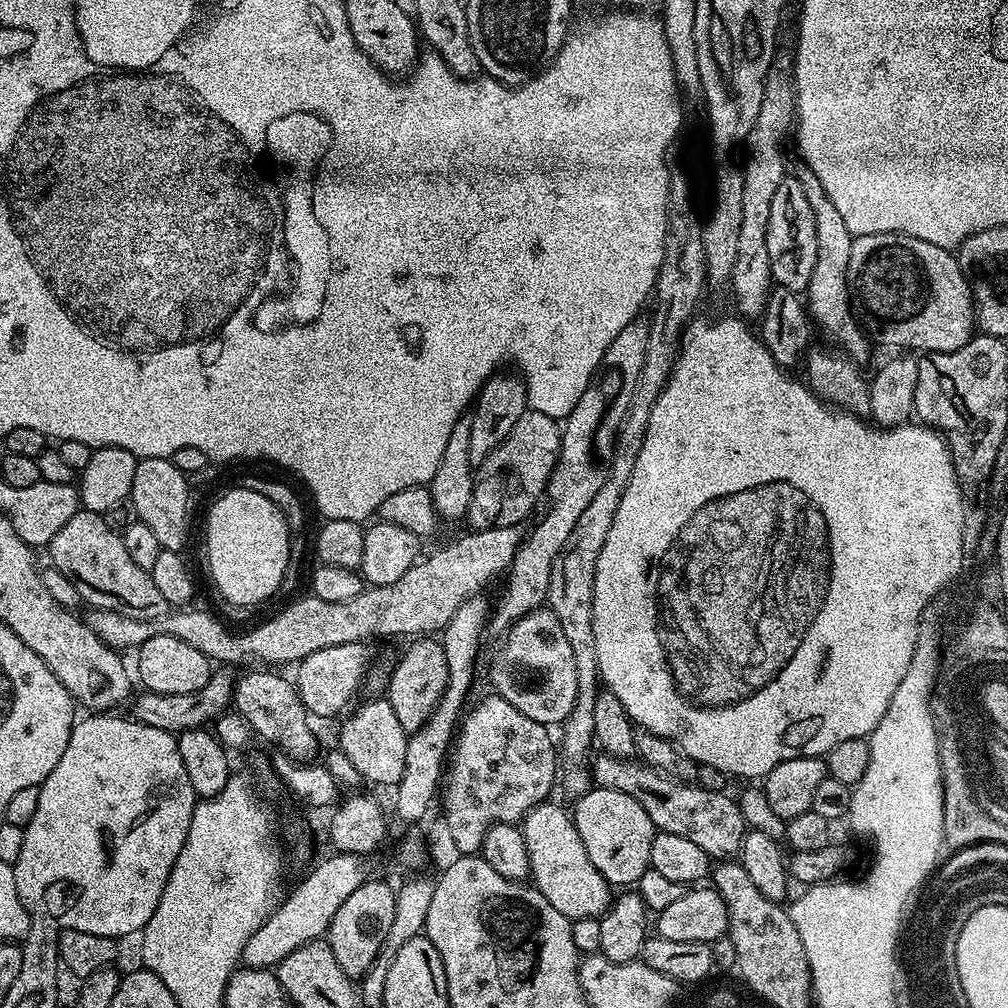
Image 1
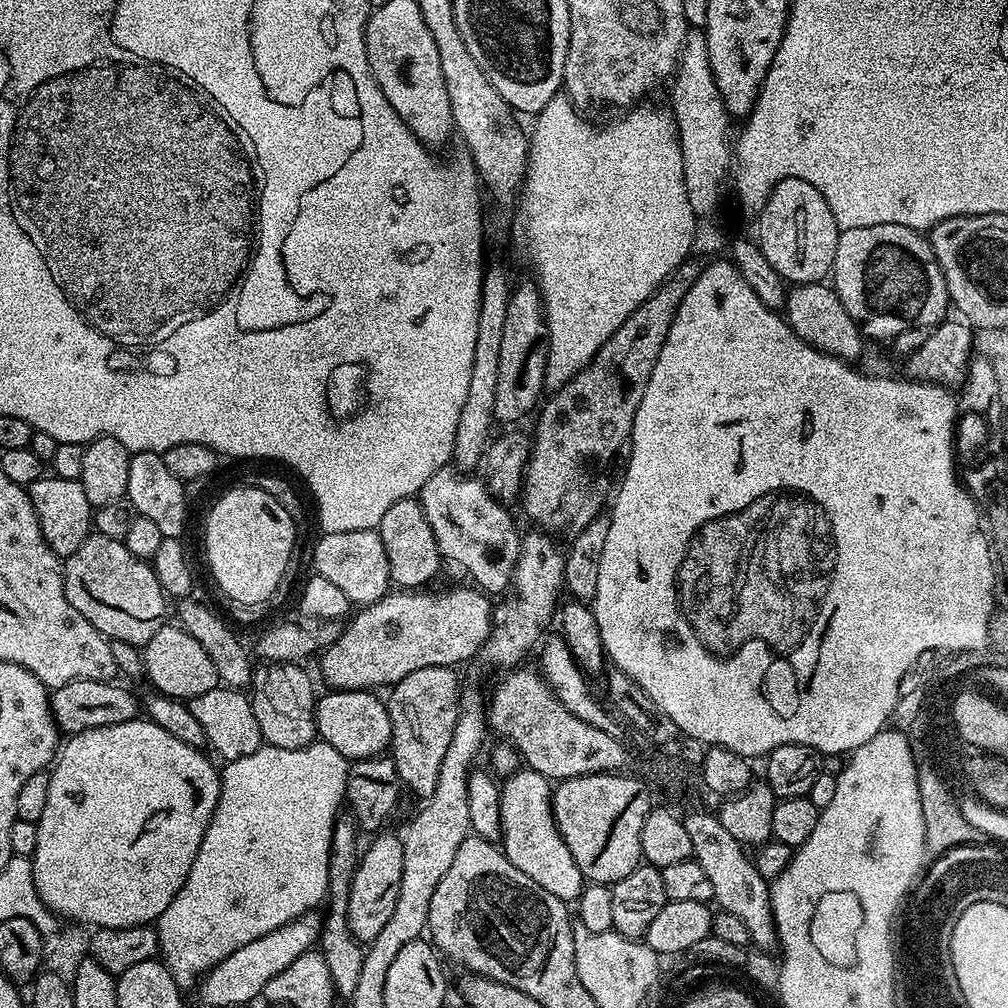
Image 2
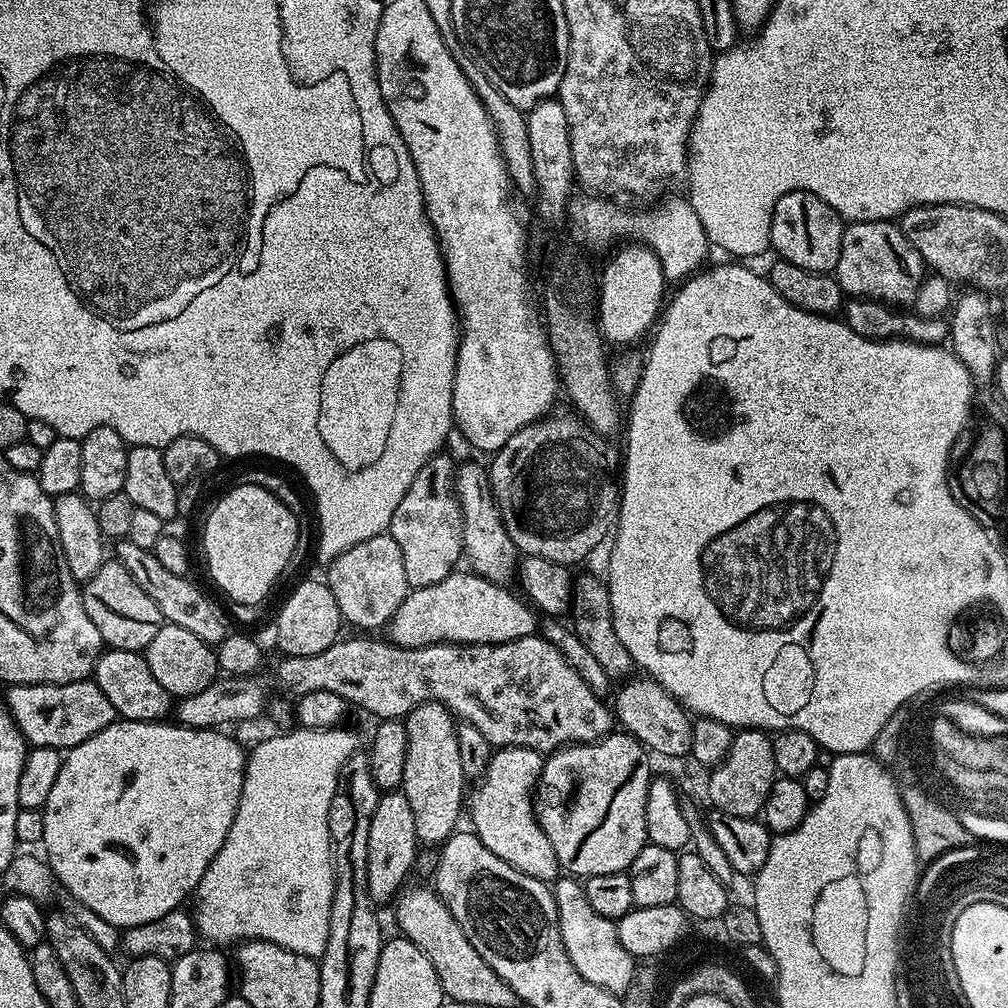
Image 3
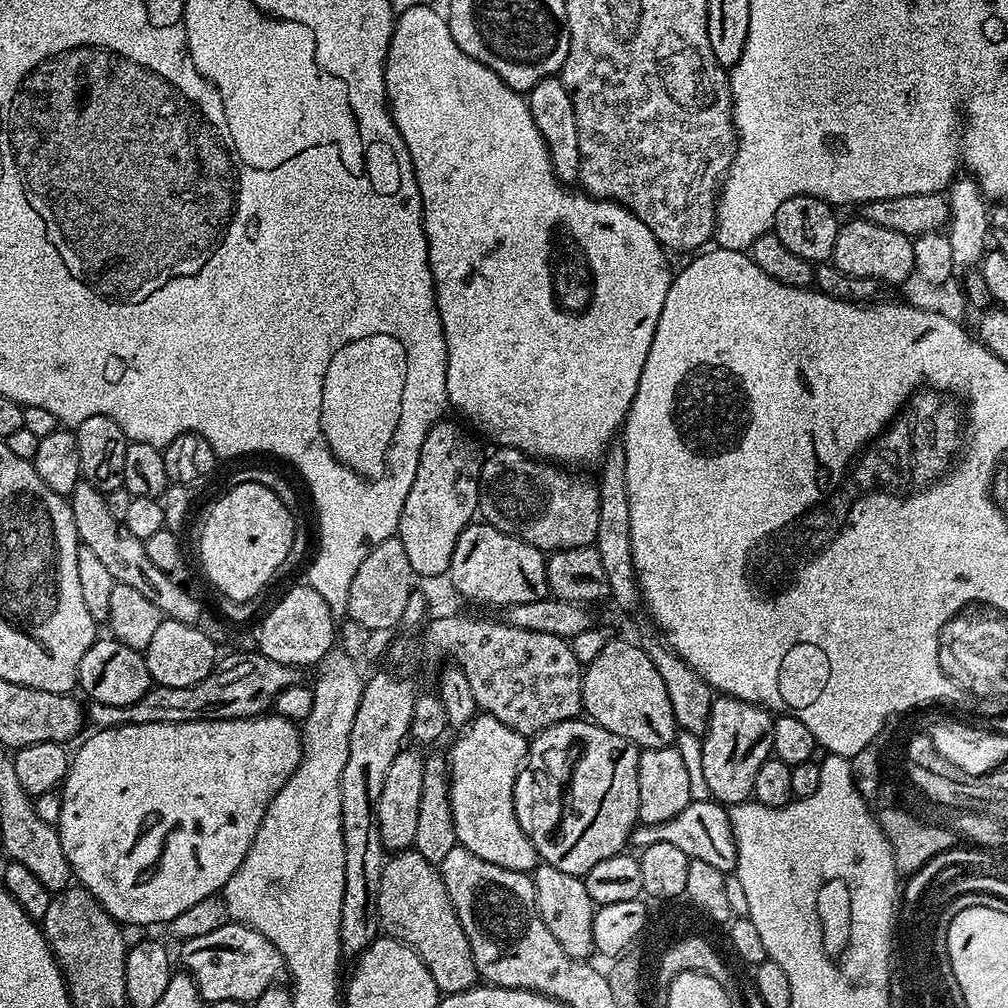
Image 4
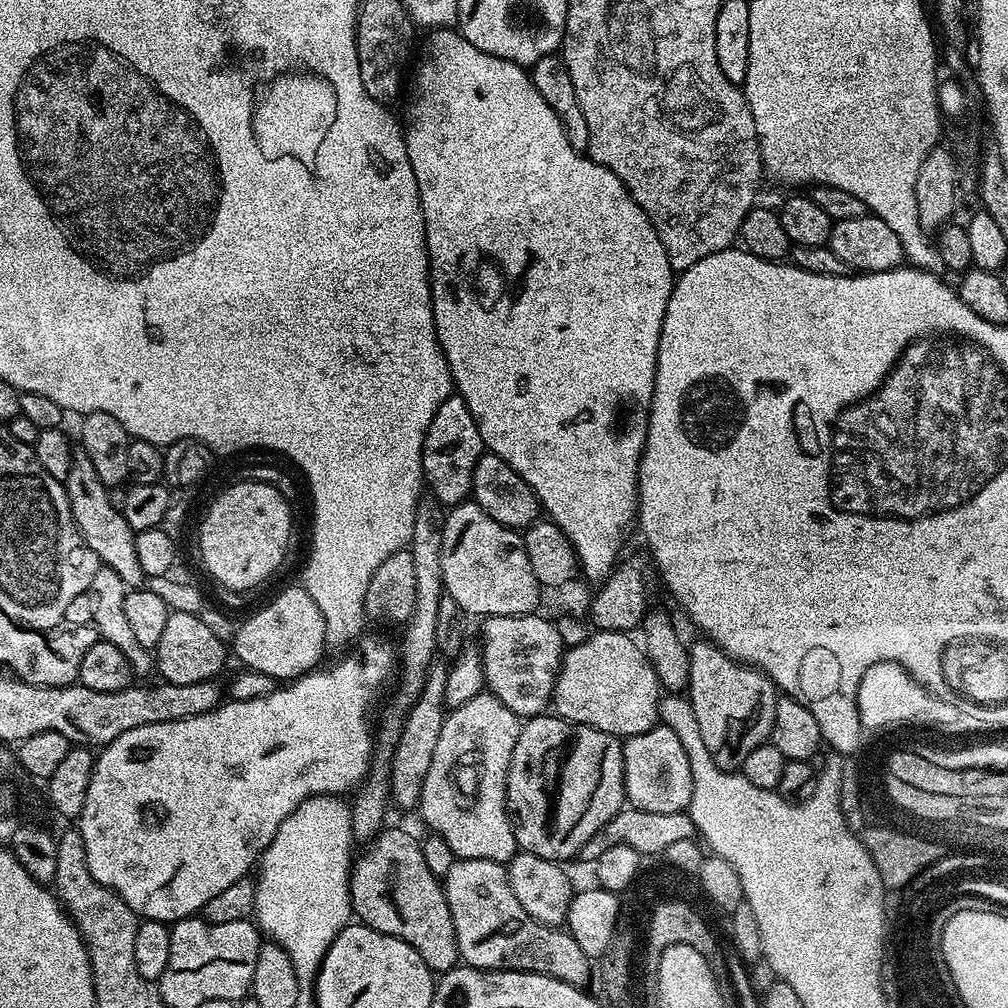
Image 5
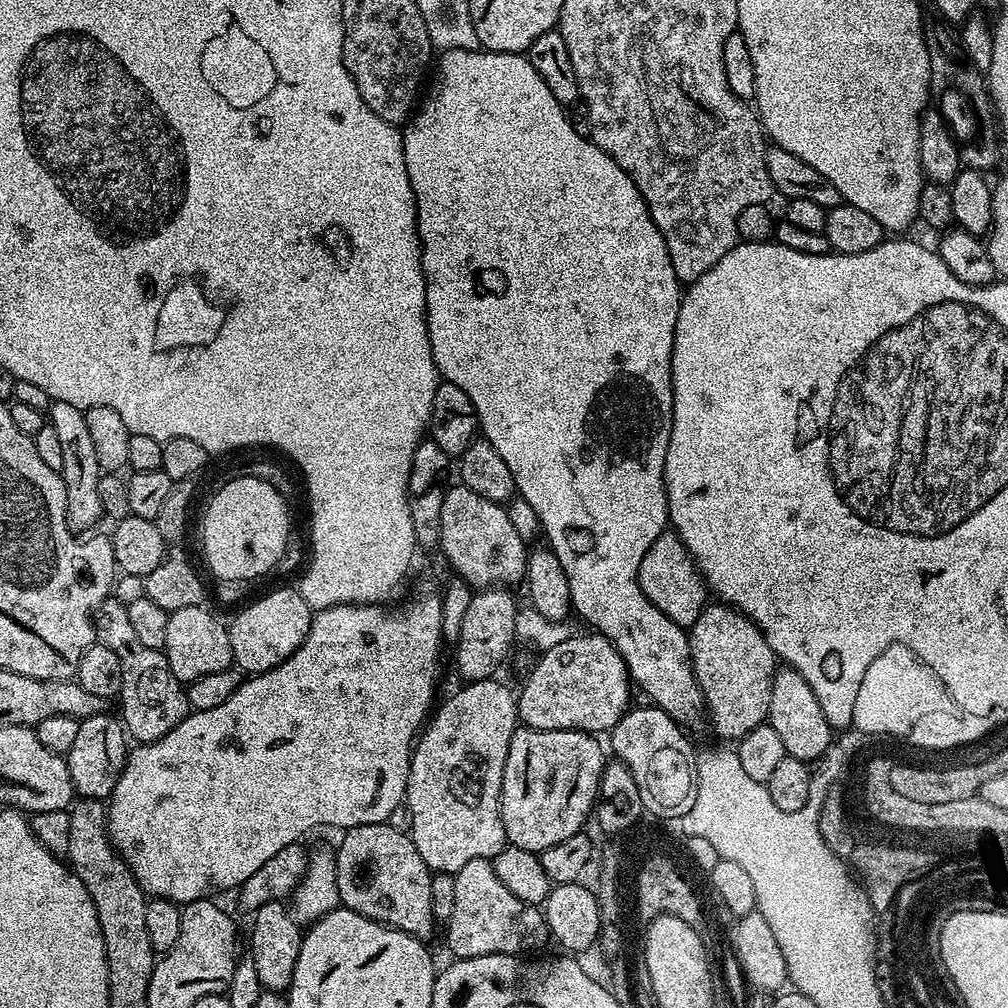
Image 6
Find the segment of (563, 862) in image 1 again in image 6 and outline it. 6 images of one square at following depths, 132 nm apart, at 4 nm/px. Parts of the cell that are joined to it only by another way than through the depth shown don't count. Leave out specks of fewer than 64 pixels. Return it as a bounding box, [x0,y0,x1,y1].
[406,679,518,874]

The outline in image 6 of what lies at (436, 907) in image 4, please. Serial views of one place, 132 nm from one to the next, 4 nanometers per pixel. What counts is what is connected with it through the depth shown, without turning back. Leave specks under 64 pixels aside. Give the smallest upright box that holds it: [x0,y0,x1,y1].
[334,823,438,942]

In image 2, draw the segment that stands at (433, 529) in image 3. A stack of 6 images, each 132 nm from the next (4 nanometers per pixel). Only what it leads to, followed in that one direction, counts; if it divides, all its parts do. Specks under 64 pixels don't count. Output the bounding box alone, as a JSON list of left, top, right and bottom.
[378,498,442,590]

